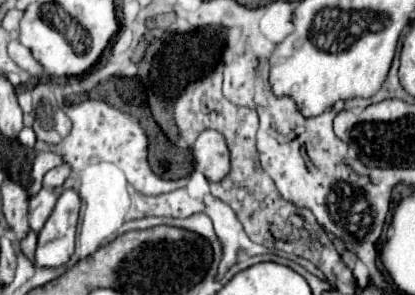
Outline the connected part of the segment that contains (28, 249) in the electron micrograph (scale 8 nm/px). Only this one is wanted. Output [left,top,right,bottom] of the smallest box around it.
[19,230,37,262]

